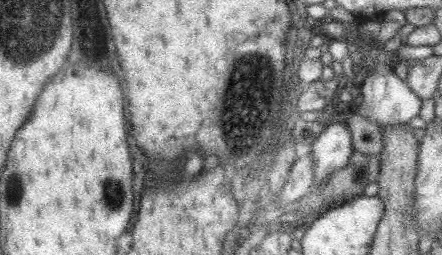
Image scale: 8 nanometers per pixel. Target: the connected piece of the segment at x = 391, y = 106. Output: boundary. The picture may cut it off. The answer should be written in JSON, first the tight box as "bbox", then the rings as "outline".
{"bbox":[355,64,420,124],"outline":[[[379,64],[373,71],[368,72],[360,87],[362,100],[355,110],[355,114],[363,116],[378,124],[408,123],[410,118],[418,115],[420,99],[414,94],[408,85],[393,73],[389,64]]]}

